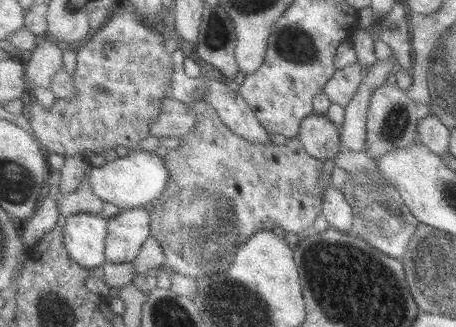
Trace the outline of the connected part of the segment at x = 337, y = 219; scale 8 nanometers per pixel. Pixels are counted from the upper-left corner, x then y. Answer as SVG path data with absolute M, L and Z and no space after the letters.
M328 186L322 192L321 214L328 227L335 228L343 233L350 233L354 222L354 209L348 202L342 190Z

